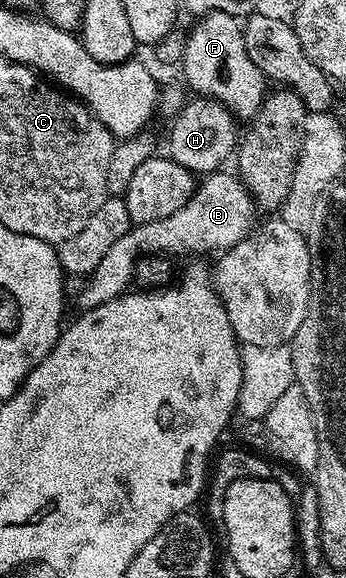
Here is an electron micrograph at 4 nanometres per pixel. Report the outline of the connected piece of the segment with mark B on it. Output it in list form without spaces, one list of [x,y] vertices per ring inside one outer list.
[[[214,172],[200,179],[193,191],[191,200],[175,212],[175,216],[163,216],[163,220],[151,220],[151,224],[130,225],[129,231],[107,251],[107,256],[95,264],[91,277],[85,287],[77,294],[77,310],[84,312],[91,308],[99,308],[99,304],[107,304],[107,300],[115,300],[130,289],[133,282],[133,269],[137,261],[145,254],[193,254],[189,256],[205,256],[208,250],[224,252],[233,245],[248,237],[254,229],[253,214],[255,203],[253,196],[240,178],[232,173]]]

